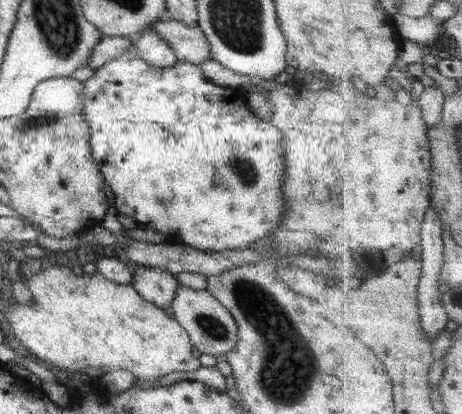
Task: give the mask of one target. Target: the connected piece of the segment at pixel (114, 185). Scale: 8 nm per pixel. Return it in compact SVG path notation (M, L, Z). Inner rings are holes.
M134 44L126 47L120 53L107 61L102 67L98 67L92 73L90 79L82 82L82 119L88 125L90 152L98 171L102 174L104 183L110 187L114 195L114 205L117 213L133 219L140 225L140 228L149 228L150 231L178 237L180 243L197 249L198 251L224 251L241 250L246 248L248 243L271 235L276 230L280 213L283 213L284 201L280 195L283 191L282 175L284 175L284 156L282 156L282 134L277 127L271 126L270 122L256 118L248 110L245 97L240 90L231 87L218 87L204 79L198 65L176 61L172 67L154 69L134 51Z

